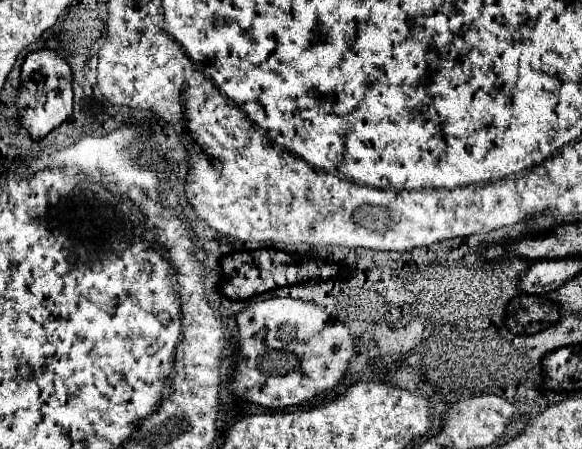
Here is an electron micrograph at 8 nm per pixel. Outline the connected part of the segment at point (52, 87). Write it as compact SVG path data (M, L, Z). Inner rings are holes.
M39 49L29 53L21 71L17 103L21 109L21 125L29 129L33 139L45 137L63 121L67 121L73 113L73 71L67 59L59 57L53 49Z

